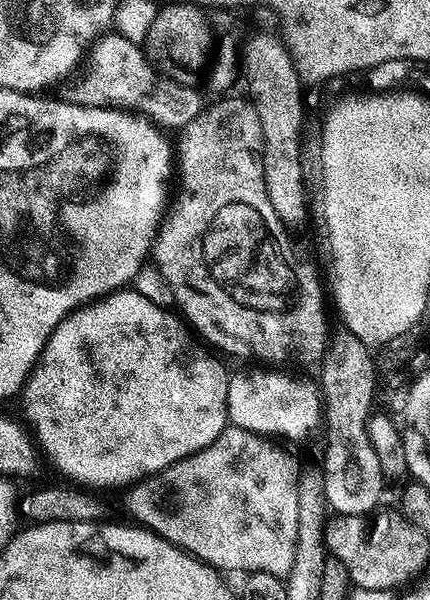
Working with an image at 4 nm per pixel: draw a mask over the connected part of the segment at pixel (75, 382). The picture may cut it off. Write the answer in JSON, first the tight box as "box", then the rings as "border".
{"box":[22,289,230,489],"border":[[[132,289],[110,291],[83,306],[77,307],[75,311],[71,311],[50,333],[44,346],[43,355],[29,372],[22,388],[25,419],[23,422],[30,428],[39,454],[41,456],[44,454],[52,462],[52,467],[58,474],[68,478],[65,480],[84,489],[100,489],[96,487],[127,489],[133,483],[140,482],[141,479],[147,479],[165,471],[170,465],[174,465],[187,455],[192,455],[194,452],[202,450],[203,447],[210,446],[230,423],[227,413],[229,369],[220,367],[219,361],[211,359],[208,355],[195,355],[194,352],[188,351],[189,332],[179,314],[173,313],[169,308],[161,307],[155,298],[147,299],[140,291],[128,290]]]}

